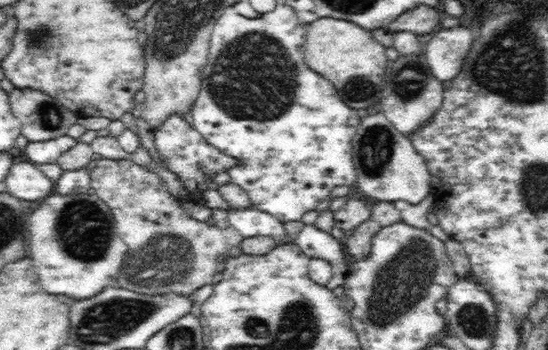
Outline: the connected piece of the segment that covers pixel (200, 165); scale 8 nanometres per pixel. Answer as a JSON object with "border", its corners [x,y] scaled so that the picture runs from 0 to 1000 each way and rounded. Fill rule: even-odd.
{"border":[[[314,326],[310,337],[296,349],[288,366],[277,366],[281,380],[281,437],[296,454],[314,500],[325,503],[325,517],[332,540],[339,540],[339,580],[370,583],[369,563],[376,563],[376,540],[391,540],[391,517],[398,494],[414,494],[427,471],[434,471],[434,457],[405,437],[361,380],[359,369],[343,357],[332,334]]]}

